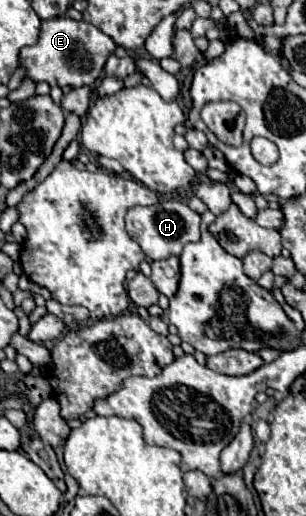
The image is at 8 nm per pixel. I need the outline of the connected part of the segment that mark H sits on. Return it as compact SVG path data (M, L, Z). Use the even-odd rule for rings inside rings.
M164 200L156 206L132 206L126 212L126 232L142 252L152 260L164 260L170 256L178 256L186 242L194 242L200 238L200 214L192 212L184 202Z

